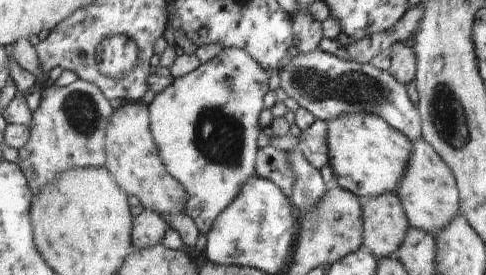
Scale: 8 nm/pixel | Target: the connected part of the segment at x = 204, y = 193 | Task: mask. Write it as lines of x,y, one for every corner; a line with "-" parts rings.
223,48
217,57
201,63
197,69
174,78
174,82
157,94
151,108
151,127
159,144
163,161
187,192
186,209
183,211
195,222
201,235
210,233
217,217
238,197
239,191
255,175
257,139
261,135
259,115
263,111
263,97
267,93
267,73
253,56
243,49

